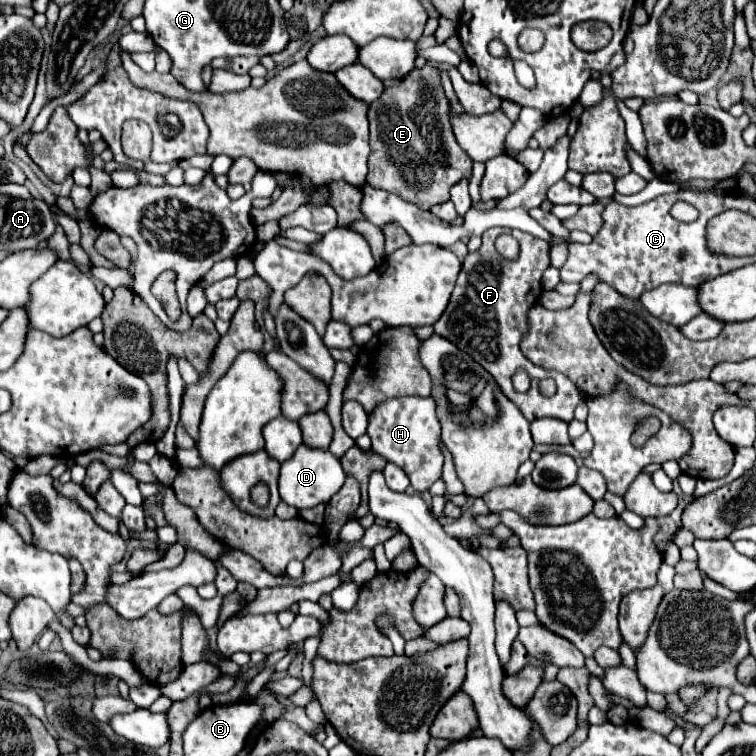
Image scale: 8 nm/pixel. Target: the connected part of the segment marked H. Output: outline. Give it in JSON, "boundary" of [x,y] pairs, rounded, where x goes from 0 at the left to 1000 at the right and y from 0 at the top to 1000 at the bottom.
{"boundary":[[[521,525],[500,533],[487,546],[487,570],[492,581],[492,597],[519,610],[542,631],[542,642],[550,649],[563,649],[585,631],[585,597],[582,597],[582,560],[574,546],[571,525]]]}

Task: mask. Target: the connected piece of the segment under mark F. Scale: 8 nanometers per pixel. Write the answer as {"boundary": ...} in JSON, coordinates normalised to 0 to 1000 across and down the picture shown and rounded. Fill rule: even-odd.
{"boundary":[[[651,300],[646,306],[640,306],[638,311],[638,327],[632,329],[632,335],[622,335],[616,337],[614,348],[611,348],[611,358],[606,364],[601,388],[595,393],[595,401],[590,406],[590,411],[585,414],[585,419],[574,427],[574,438],[585,446],[590,446],[593,451],[603,454],[614,467],[619,467],[630,480],[635,480],[661,509],[664,520],[690,544],[690,549],[698,557],[714,554],[714,552],[733,552],[733,554],[743,554],[743,557],[757,557],[759,554],[759,541],[765,533],[770,533],[770,522],[767,517],[762,517],[762,512],[757,509],[757,504],[738,493],[738,491],[725,491],[717,488],[706,480],[701,480],[685,454],[696,438],[696,411],[698,406],[704,406],[714,388],[717,388],[717,361],[720,356],[728,351],[728,327],[720,316],[704,313],[693,306],[675,306],[685,321],[688,321],[688,340],[677,348],[669,348],[659,340],[659,335],[653,332],[653,316],[659,313],[659,308],[667,308],[672,303],[664,300]],[[693,488],[698,493],[701,504],[701,515],[696,520],[685,520],[677,509],[677,496]],[[730,499],[735,504],[735,522],[733,525],[720,525],[714,520],[714,504]]]}

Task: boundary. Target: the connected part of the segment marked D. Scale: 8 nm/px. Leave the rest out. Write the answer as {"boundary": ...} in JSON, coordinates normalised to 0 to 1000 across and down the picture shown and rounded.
{"boundary":[[[397,589],[392,594],[392,599],[386,602],[386,607],[373,612],[368,647],[370,647],[370,657],[373,657],[376,665],[399,676],[399,673],[413,673],[423,665],[434,665],[437,657],[450,649],[455,636],[458,636],[458,628],[450,618],[447,604],[442,604],[434,594],[431,597],[418,597],[418,594],[407,594],[402,589]]]}

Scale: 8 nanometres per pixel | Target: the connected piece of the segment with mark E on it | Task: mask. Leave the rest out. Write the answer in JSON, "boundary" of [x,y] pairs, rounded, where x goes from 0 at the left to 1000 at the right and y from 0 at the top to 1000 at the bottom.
{"boundary":[[[563,86],[561,91],[545,91],[524,115],[511,118],[505,128],[489,139],[487,160],[492,197],[487,210],[487,245],[519,253],[534,266],[545,266],[553,274],[569,276],[571,271],[593,266],[598,245],[603,245],[608,237],[624,234],[624,210],[614,202],[614,197],[603,189],[603,181],[598,179],[598,168],[593,160],[593,134],[582,112],[582,97],[577,89]]]}

